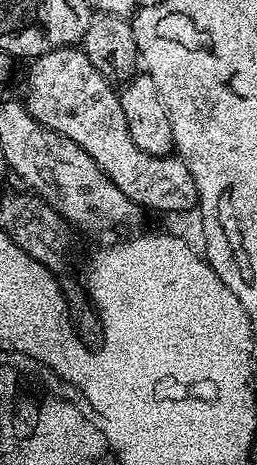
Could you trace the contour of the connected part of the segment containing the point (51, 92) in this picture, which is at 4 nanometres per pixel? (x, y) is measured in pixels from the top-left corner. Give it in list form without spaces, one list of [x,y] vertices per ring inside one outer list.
[[[72,46],[58,48],[44,56],[36,56],[30,61],[31,69],[27,72],[27,96],[25,103],[27,113],[37,122],[41,122],[49,130],[77,142],[93,162],[97,162],[99,169],[111,179],[134,204],[140,209],[151,212],[187,212],[199,203],[197,186],[193,182],[193,174],[189,174],[189,166],[180,160],[178,155],[154,156],[145,154],[133,142],[133,134],[129,134],[129,126],[125,122],[125,110],[119,101],[119,92],[110,80],[103,77],[101,71],[89,62],[82,47]]]

